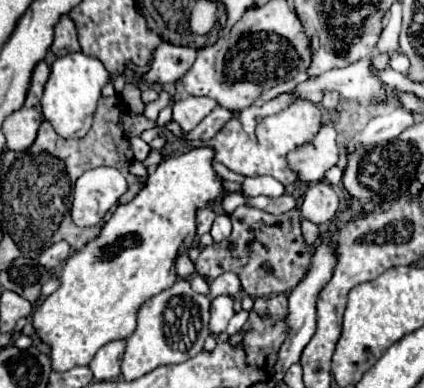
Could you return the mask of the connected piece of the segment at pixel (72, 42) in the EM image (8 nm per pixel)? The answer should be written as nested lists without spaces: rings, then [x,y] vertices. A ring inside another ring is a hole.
[[[63,16],[59,20],[59,24],[55,26],[55,40],[53,40],[53,46],[51,50],[57,54],[57,56],[65,56],[69,52],[75,52],[79,50],[79,42],[77,42],[77,30],[75,30],[75,24],[69,16]]]

